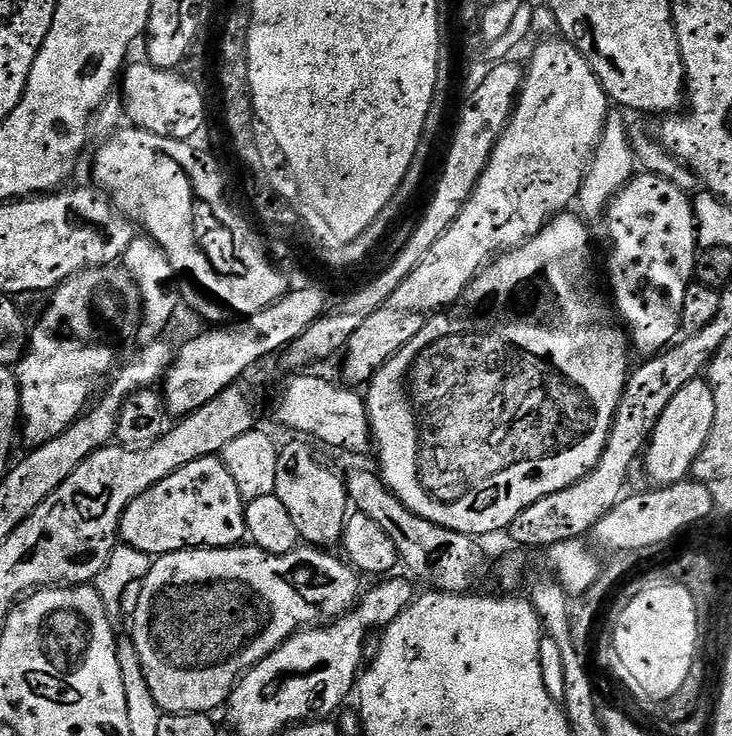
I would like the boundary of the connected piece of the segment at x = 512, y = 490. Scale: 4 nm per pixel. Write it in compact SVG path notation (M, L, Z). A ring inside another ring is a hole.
M565 210L560 215L555 216L553 220L548 221L544 225L542 231L534 238L527 240L522 246L513 248L512 251L503 253L496 257L491 264L485 266L483 270L476 273L476 279L468 289L460 295L459 300L452 305L451 308L429 318L426 326L422 326L422 330L418 330L418 334L406 346L402 346L402 350L398 350L398 354L394 354L384 363L383 368L376 370L375 376L372 377L366 388L366 403L368 405L368 421L372 424L372 438L374 441L374 452L380 455L380 468L378 475L383 480L389 491L393 492L401 500L402 503L418 515L419 518L426 519L428 522L436 523L438 526L445 527L446 530L454 530L461 532L467 536L475 536L477 538L485 538L491 532L501 532L511 526L514 518L518 518L518 514L522 514L522 510L526 510L526 506L534 506L534 502L538 502L542 498L546 498L550 494L554 494L558 490L566 490L570 486L574 486L578 481L584 479L604 456L604 447L608 444L608 435L612 429L612 423L615 420L616 411L619 408L620 399L623 396L624 387L628 382L630 375L630 365L628 366L628 352L630 356L630 340L626 335L623 327L616 328L616 324L612 321L613 309L607 303L602 301L592 301L592 236L589 225L585 223L579 215L571 216L571 211Z

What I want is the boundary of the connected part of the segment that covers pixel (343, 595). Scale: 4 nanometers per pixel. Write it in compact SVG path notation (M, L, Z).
M255 546L244 547L186 548L180 552L166 553L153 559L152 569L143 580L142 596L139 599L138 608L130 616L130 622L132 622L130 639L138 650L138 658L142 658L142 670L146 674L146 682L150 682L150 691L154 693L154 702L158 702L161 713L174 716L195 716L215 713L215 708L223 709L227 705L232 691L236 688L236 684L240 681L240 677L249 672L255 664L262 662L262 658L274 654L274 650L278 650L278 646L286 643L295 632L313 626L323 626L347 615L356 607L356 601L362 595L361 577L356 569L341 559L339 555L337 555L338 557L332 556L336 554L331 551L311 546L298 546L293 552L288 552L285 556L275 556L269 552L263 552L261 548Z

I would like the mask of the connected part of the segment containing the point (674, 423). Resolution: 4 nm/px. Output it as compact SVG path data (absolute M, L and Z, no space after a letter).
M699 378L671 398L666 410L658 419L656 428L652 431L652 439L646 445L642 456L642 464L648 467L648 476L656 486L676 484L679 480L689 479L694 458L706 446L706 438L710 438L710 430L714 426L714 394L712 385L707 379Z

